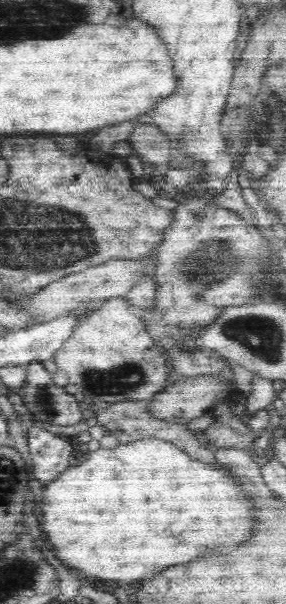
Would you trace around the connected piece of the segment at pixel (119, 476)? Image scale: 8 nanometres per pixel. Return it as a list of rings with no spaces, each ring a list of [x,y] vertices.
[[[140,440],[130,444],[121,444],[121,446],[114,449],[100,448],[91,452],[82,464],[78,464],[78,466],[70,464],[68,470],[64,470],[56,480],[42,486],[38,496],[40,496],[40,516],[42,516],[40,518],[40,528],[42,528],[44,538],[48,540],[48,544],[54,550],[52,555],[56,554],[58,561],[69,570],[80,572],[84,581],[115,580],[129,588],[138,585],[142,580],[151,578],[155,575],[154,572],[158,574],[158,570],[162,570],[164,566],[192,561],[192,558],[210,552],[214,546],[234,548],[240,540],[246,538],[246,534],[250,532],[250,526],[252,526],[252,511],[245,502],[245,498],[239,494],[239,488],[234,485],[234,481],[222,469],[219,469],[218,465],[207,466],[202,462],[196,462],[190,456],[182,454],[179,448],[174,448],[172,444],[162,440]]]

